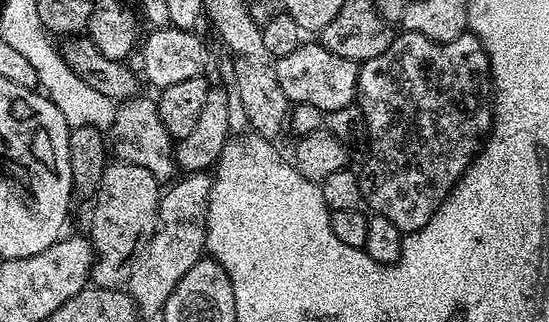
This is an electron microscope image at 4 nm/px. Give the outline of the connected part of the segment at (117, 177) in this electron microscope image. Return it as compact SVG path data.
M113 160L96 188L92 209L92 276L91 284L98 289L118 289L128 284L132 268L147 249L160 223L161 182L134 163Z

